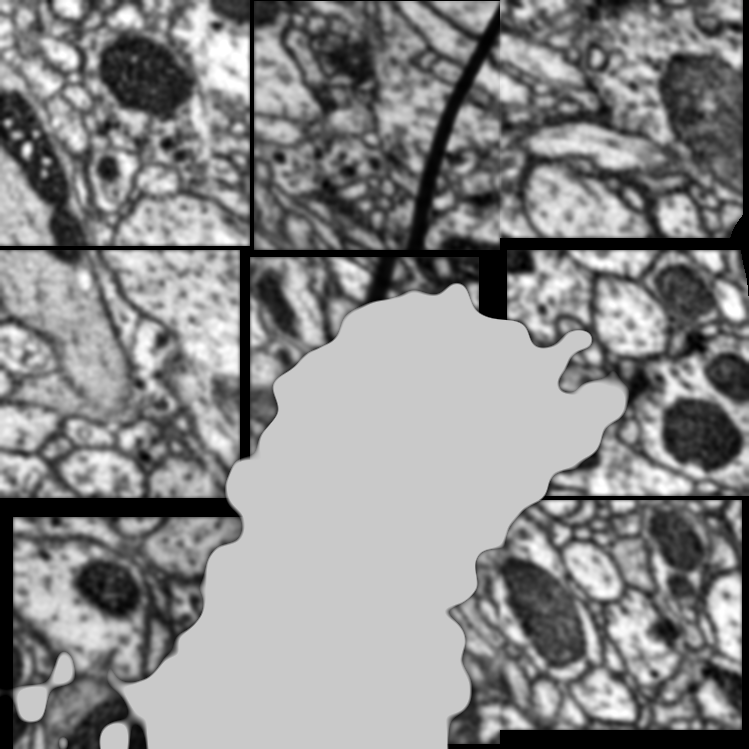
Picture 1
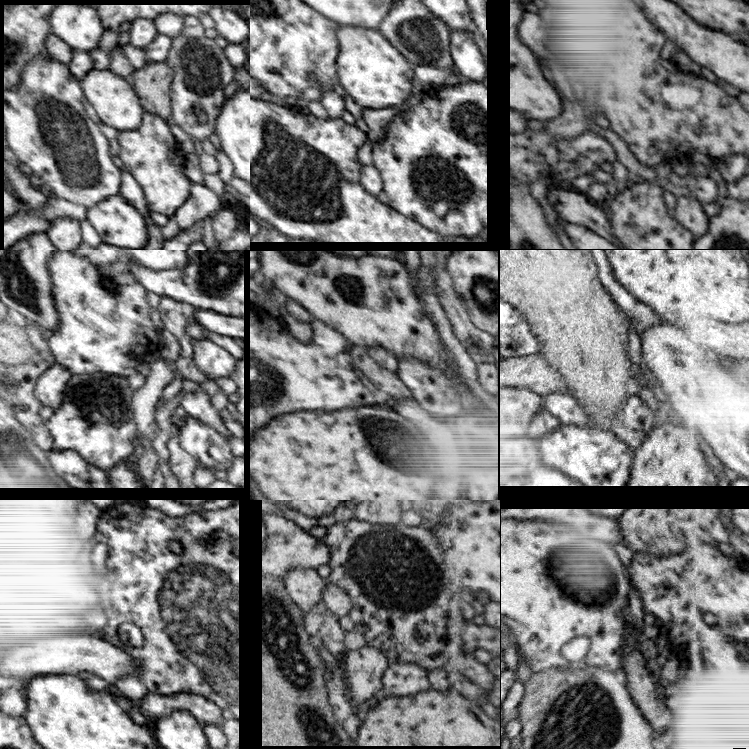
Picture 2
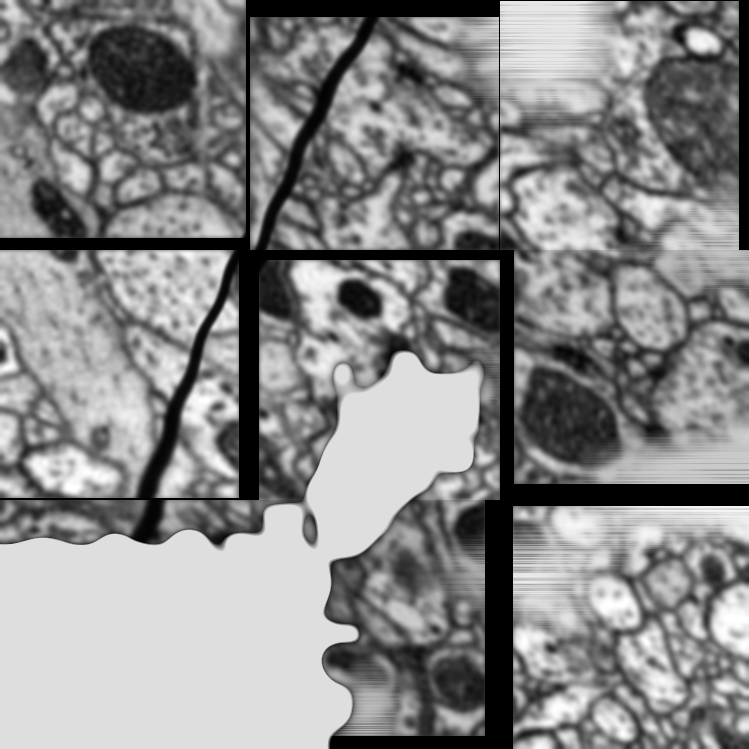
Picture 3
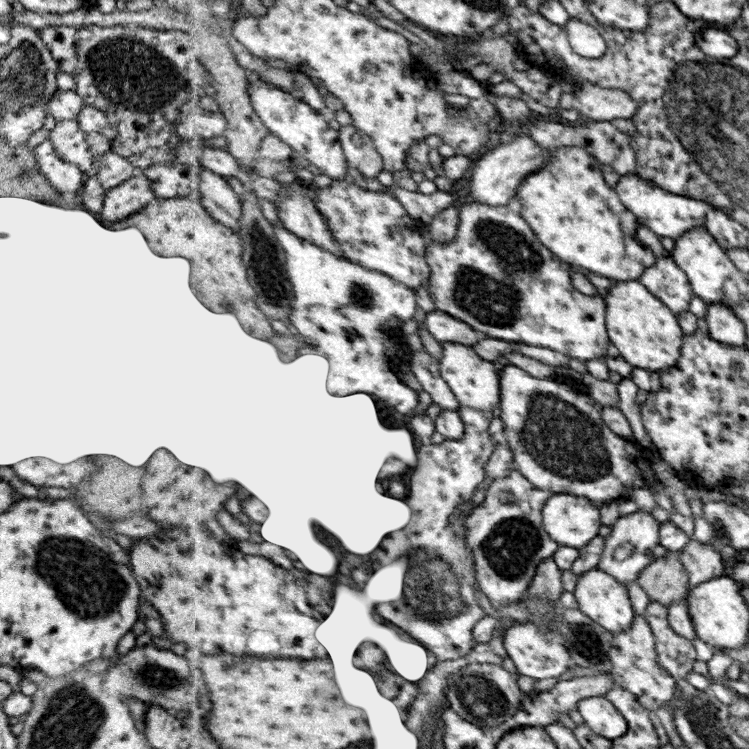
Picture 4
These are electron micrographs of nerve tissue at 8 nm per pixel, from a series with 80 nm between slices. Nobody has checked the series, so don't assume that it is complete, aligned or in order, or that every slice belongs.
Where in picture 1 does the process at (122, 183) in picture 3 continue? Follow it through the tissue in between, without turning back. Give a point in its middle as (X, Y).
(152, 180)

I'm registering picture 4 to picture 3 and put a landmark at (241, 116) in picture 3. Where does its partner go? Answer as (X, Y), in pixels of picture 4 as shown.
(229, 119)

